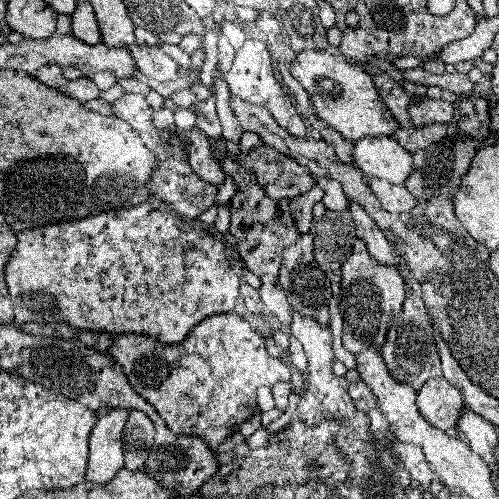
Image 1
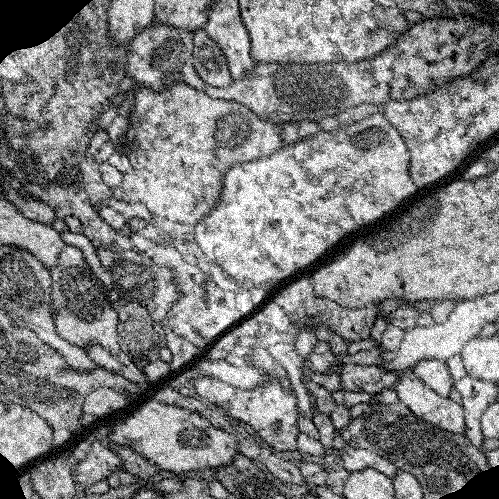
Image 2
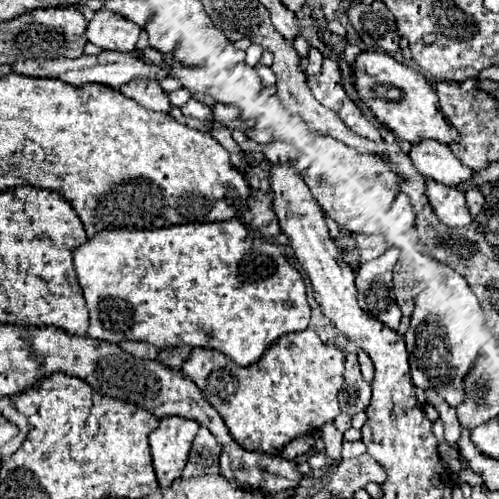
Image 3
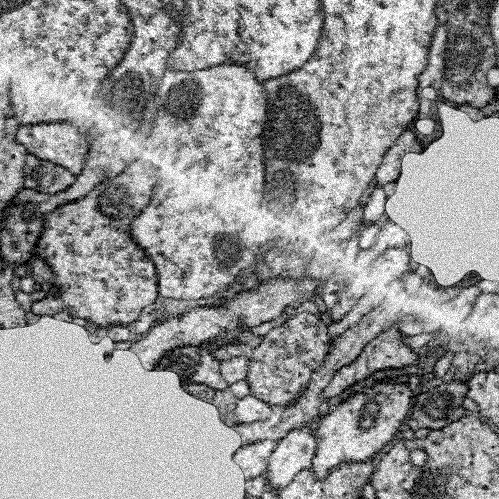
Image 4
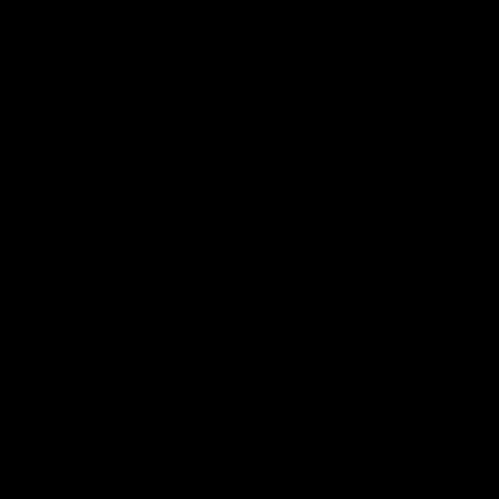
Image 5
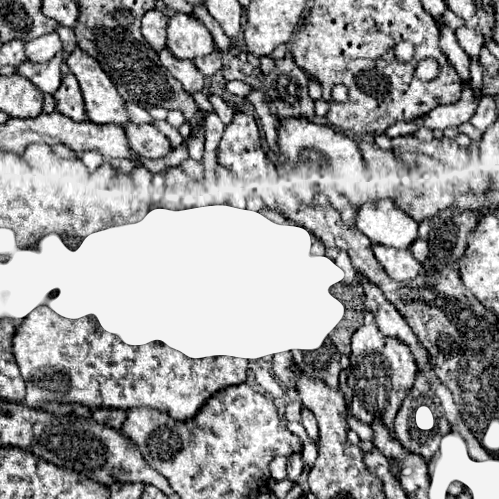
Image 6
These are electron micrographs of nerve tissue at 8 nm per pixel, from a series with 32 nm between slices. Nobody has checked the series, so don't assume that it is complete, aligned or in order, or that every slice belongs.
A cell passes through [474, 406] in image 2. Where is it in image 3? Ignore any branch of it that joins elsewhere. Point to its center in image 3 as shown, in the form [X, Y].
[134, 10]

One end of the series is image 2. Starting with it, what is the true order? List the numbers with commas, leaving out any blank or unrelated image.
2, 1, 6, 4, 3

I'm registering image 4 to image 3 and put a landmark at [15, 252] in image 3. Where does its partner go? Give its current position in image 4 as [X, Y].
[257, 7]

